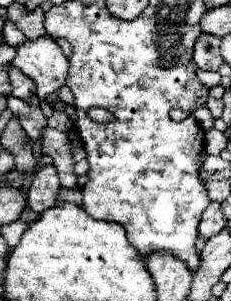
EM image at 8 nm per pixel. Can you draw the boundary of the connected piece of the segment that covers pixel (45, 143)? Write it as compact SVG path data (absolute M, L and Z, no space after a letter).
M44 127L42 129L42 139L40 139L42 155L50 157L52 165L58 167L60 183L66 189L78 189L78 179L74 175L74 161L70 157L70 139L68 133Z

